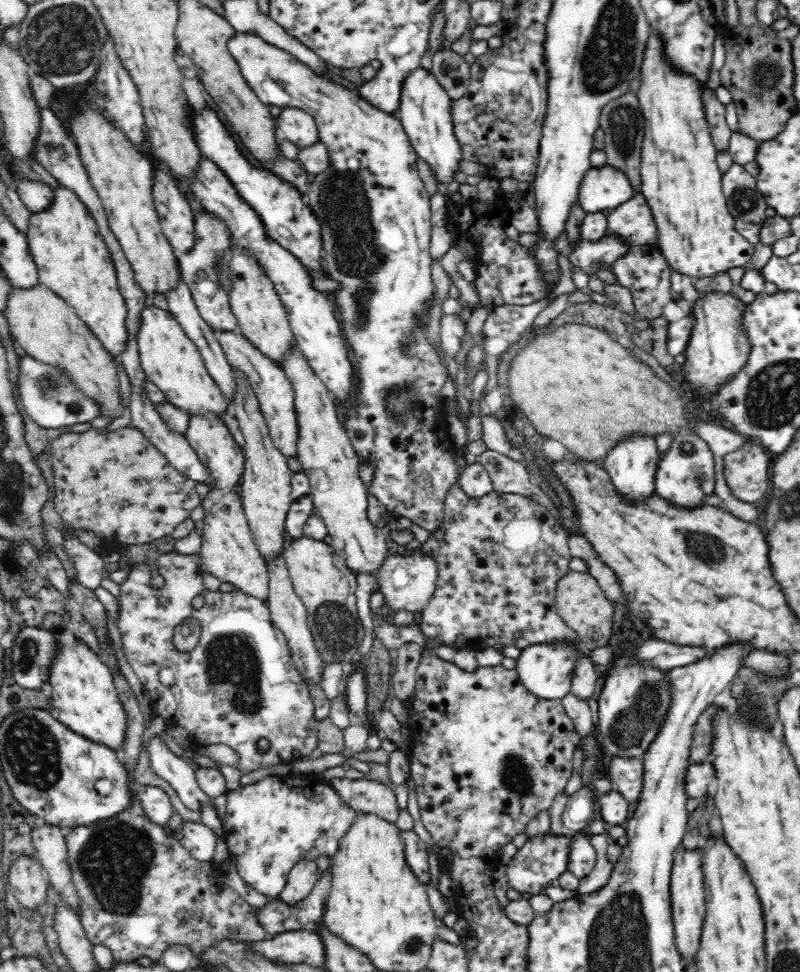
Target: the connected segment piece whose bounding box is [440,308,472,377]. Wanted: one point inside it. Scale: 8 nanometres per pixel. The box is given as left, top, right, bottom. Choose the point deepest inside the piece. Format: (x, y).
(452, 328)

